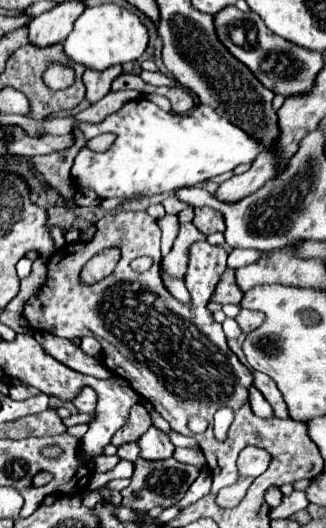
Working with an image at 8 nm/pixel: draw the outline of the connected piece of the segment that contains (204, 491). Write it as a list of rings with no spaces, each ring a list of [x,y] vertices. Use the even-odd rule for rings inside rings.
[[[203,469],[203,473],[199,475],[199,479],[189,487],[187,495],[177,503],[177,507],[187,507],[189,503],[199,501],[201,497],[209,495],[209,489],[211,489],[211,475],[209,475],[209,471],[207,471],[207,469]]]

